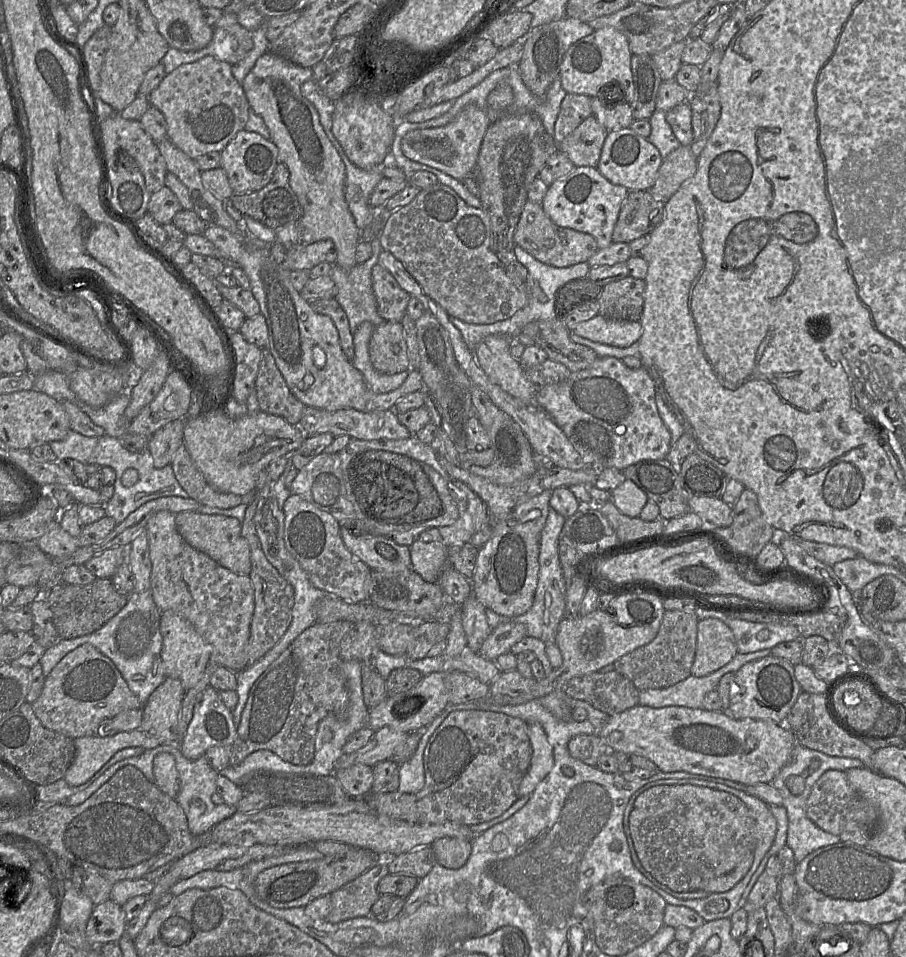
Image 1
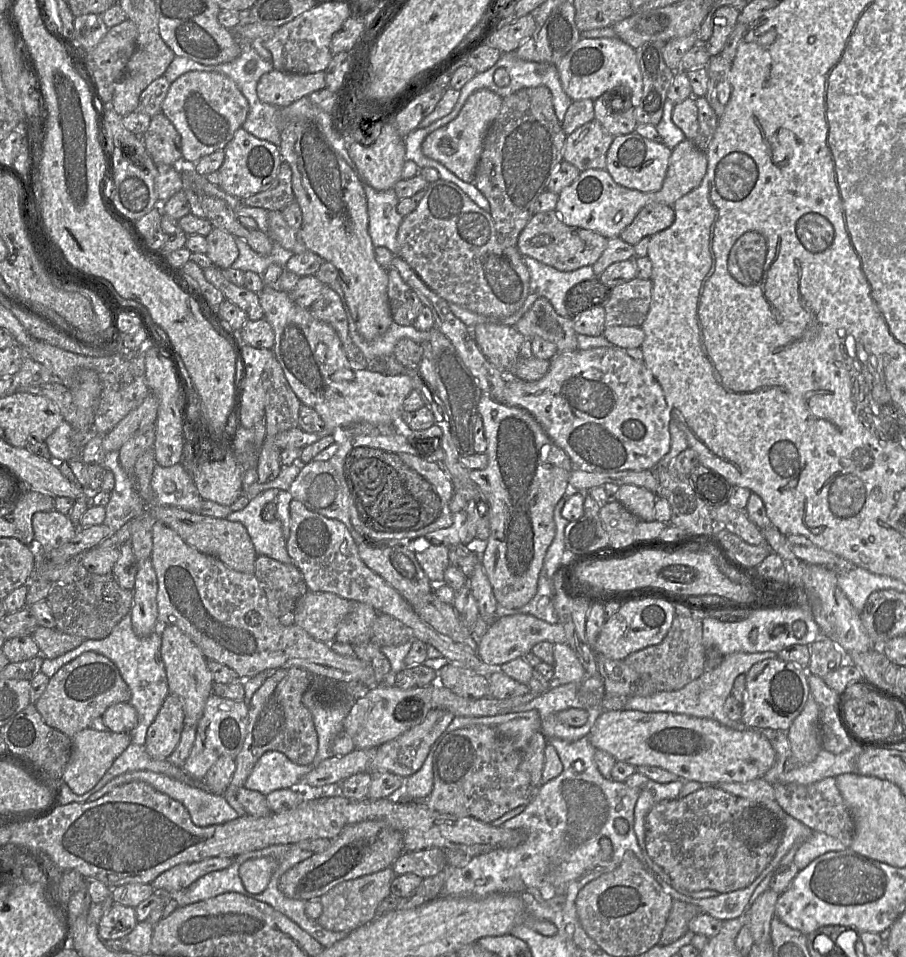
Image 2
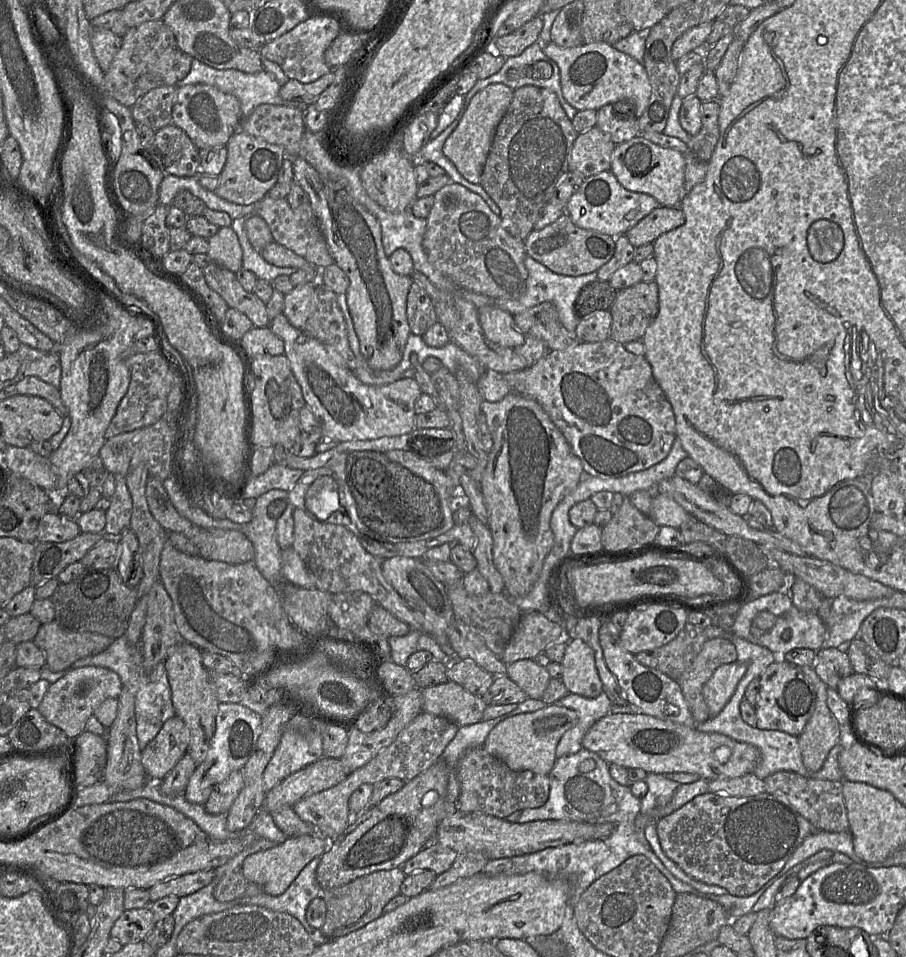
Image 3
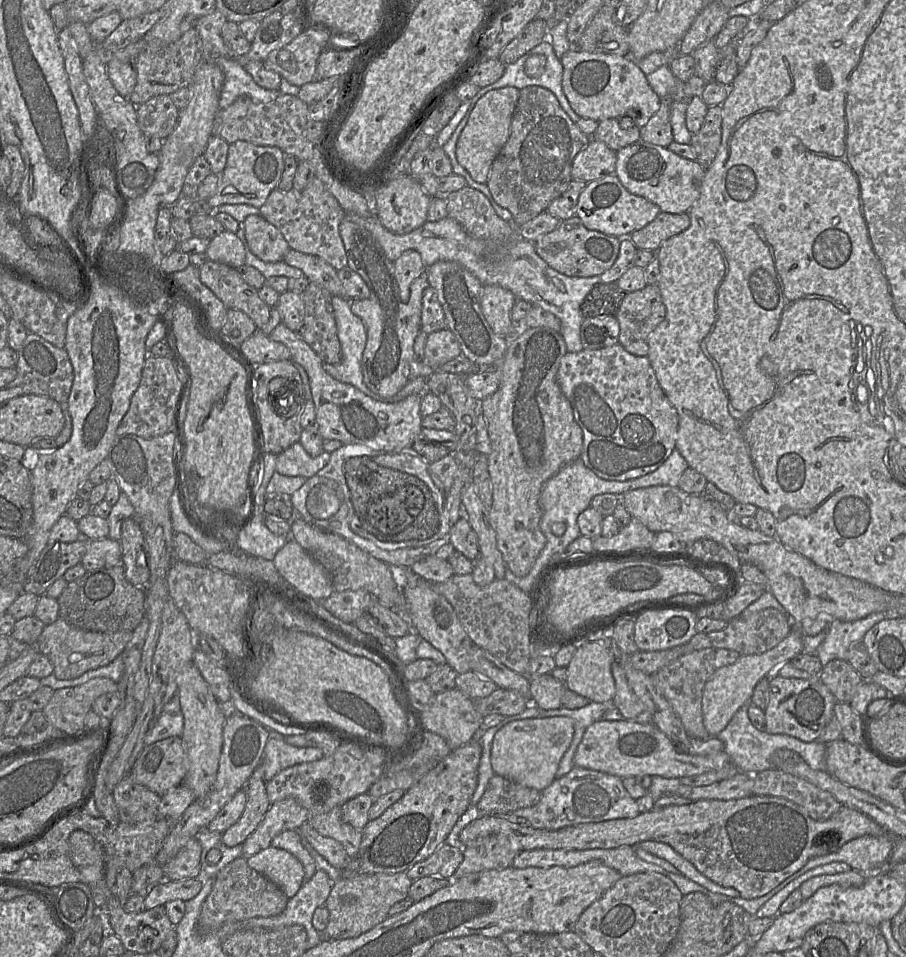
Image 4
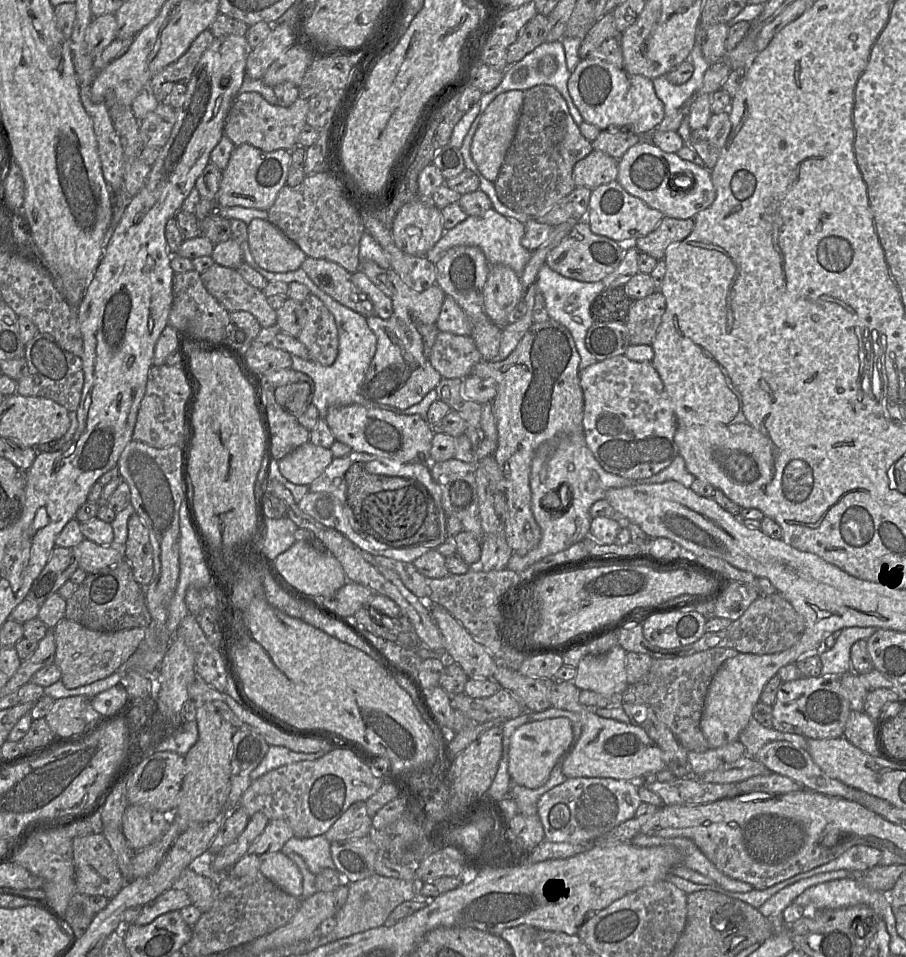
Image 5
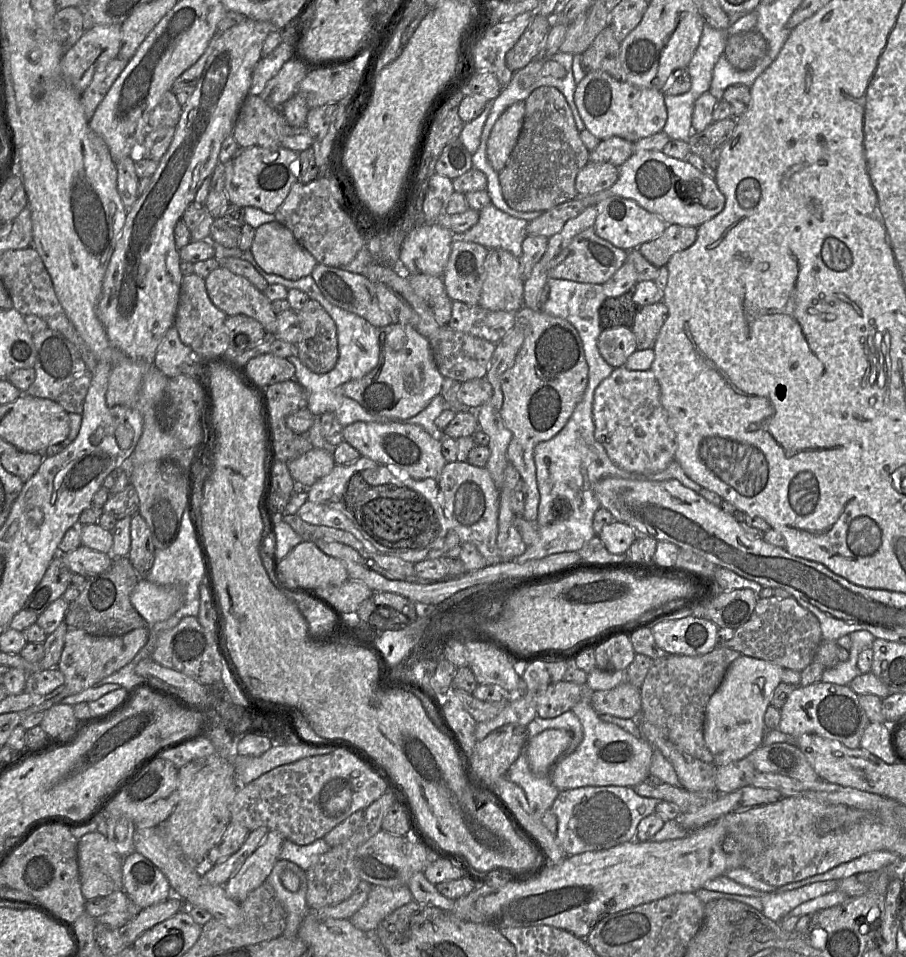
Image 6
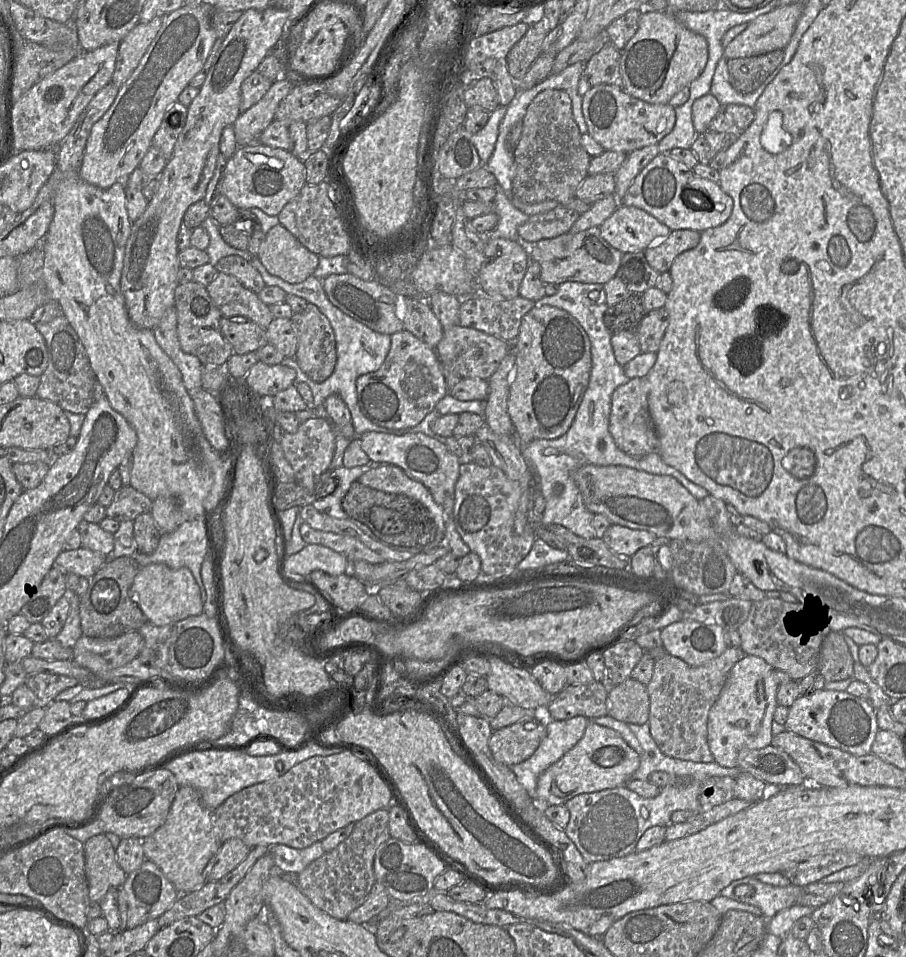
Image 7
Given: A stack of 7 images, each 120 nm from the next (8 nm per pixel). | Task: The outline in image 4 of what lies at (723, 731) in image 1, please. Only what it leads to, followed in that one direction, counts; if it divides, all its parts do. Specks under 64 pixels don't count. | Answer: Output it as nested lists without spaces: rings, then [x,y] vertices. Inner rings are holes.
[[[625,719],[620,721],[600,720],[591,724],[585,730],[573,759],[574,766],[620,778],[649,775],[680,779],[720,769],[729,762],[725,751],[710,755],[683,753],[653,723],[642,724]]]

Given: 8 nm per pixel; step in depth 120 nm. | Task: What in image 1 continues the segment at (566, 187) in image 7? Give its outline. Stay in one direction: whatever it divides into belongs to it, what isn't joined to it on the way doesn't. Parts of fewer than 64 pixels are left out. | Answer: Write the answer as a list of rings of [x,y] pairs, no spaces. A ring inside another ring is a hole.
[[[536,114],[502,115],[488,127],[479,152],[476,180],[480,189],[482,209],[488,214],[492,231],[492,250],[514,281],[526,283],[528,270],[514,253],[514,232],[528,201],[528,191],[547,160],[559,151],[553,136],[547,133]]]

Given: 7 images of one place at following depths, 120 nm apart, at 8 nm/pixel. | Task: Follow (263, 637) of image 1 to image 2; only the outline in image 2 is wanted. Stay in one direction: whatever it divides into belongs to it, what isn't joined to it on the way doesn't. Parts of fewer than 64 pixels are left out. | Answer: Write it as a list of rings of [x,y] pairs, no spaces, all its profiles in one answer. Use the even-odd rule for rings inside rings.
[[[257,555],[254,575],[266,595],[268,607],[272,614],[285,626],[294,624],[294,611],[297,601],[308,592],[303,574],[299,568],[294,563],[284,564],[268,556]]]

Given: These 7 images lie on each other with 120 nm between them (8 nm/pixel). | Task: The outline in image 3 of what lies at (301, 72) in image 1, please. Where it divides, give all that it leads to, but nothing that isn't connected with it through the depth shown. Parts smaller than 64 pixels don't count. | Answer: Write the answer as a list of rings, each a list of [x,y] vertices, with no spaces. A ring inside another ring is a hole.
[[[332,71],[311,83],[302,83],[298,80],[289,79],[286,84],[280,87],[280,96],[284,100],[309,106],[316,103],[320,94],[332,84],[334,79],[335,75]],[[302,158],[291,159],[293,182],[307,193],[330,254],[335,264],[349,279],[345,295],[361,353],[372,370],[393,369],[401,362],[407,339],[411,334],[406,308],[407,295],[413,279],[411,276],[397,274],[392,269],[383,249],[378,220],[352,198],[344,182],[322,176]]]

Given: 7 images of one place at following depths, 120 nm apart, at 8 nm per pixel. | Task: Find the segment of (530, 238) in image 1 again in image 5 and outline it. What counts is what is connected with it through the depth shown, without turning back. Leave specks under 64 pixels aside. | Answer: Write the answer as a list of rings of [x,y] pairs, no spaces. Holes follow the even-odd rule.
[[[579,220],[562,241],[549,252],[546,264],[563,277],[580,282],[597,282],[602,281],[620,265],[623,255],[624,244],[594,234],[586,220]]]

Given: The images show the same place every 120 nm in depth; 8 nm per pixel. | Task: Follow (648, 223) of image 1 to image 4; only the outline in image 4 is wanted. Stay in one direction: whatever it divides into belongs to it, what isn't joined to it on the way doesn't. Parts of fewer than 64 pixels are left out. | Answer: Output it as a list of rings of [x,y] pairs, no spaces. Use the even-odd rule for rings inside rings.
[[[660,212],[656,218],[630,234],[630,239],[637,249],[656,252],[663,241],[683,232],[690,225],[688,213]]]

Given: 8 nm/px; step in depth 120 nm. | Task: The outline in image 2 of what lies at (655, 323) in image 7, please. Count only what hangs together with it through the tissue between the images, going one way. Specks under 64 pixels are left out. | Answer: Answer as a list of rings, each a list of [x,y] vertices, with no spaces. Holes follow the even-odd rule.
[[[635,278],[611,290],[605,303],[605,325],[641,327],[648,315],[652,299],[651,279]]]

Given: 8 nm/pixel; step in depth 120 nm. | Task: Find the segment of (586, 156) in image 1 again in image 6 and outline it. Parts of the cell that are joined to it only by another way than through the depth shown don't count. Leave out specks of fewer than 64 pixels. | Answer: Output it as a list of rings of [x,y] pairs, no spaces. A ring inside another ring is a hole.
[[[589,161],[577,174],[575,187],[578,195],[593,195],[609,189],[617,181],[619,167],[610,163]]]

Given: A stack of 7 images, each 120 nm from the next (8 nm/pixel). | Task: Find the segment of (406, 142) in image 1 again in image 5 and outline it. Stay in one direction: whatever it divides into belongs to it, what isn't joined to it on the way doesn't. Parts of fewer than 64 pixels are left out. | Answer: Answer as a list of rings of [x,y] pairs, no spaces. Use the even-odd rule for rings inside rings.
[[[521,90],[499,94],[485,109],[473,136],[471,156],[482,176],[492,183],[496,181],[507,150],[515,137],[523,101],[524,92]]]

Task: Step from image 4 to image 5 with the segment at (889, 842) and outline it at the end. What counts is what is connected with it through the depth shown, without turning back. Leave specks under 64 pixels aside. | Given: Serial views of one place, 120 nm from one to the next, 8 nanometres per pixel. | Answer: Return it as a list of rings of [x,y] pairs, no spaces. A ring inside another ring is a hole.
[[[856,845],[849,848],[836,859],[795,876],[795,882],[809,878],[816,874],[836,870],[865,871],[878,866],[882,859],[882,852],[874,847]]]

